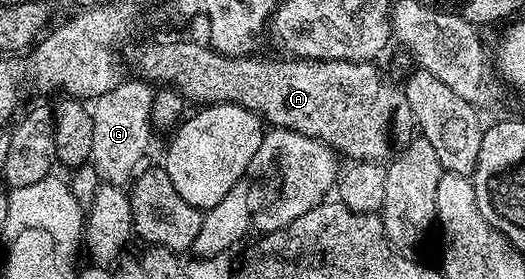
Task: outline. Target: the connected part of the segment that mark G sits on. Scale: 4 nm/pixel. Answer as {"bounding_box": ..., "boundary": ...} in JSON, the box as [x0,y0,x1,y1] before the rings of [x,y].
{"bounding_box":[90,80,156,187],"boundary":[[[141,80],[133,81],[122,81],[119,86],[112,88],[112,92],[104,92],[104,96],[95,98],[92,102],[90,162],[102,182],[110,182],[120,187],[125,187],[143,165],[141,164],[142,157],[150,146],[150,132],[152,133],[150,109],[156,91],[155,87]]]}

